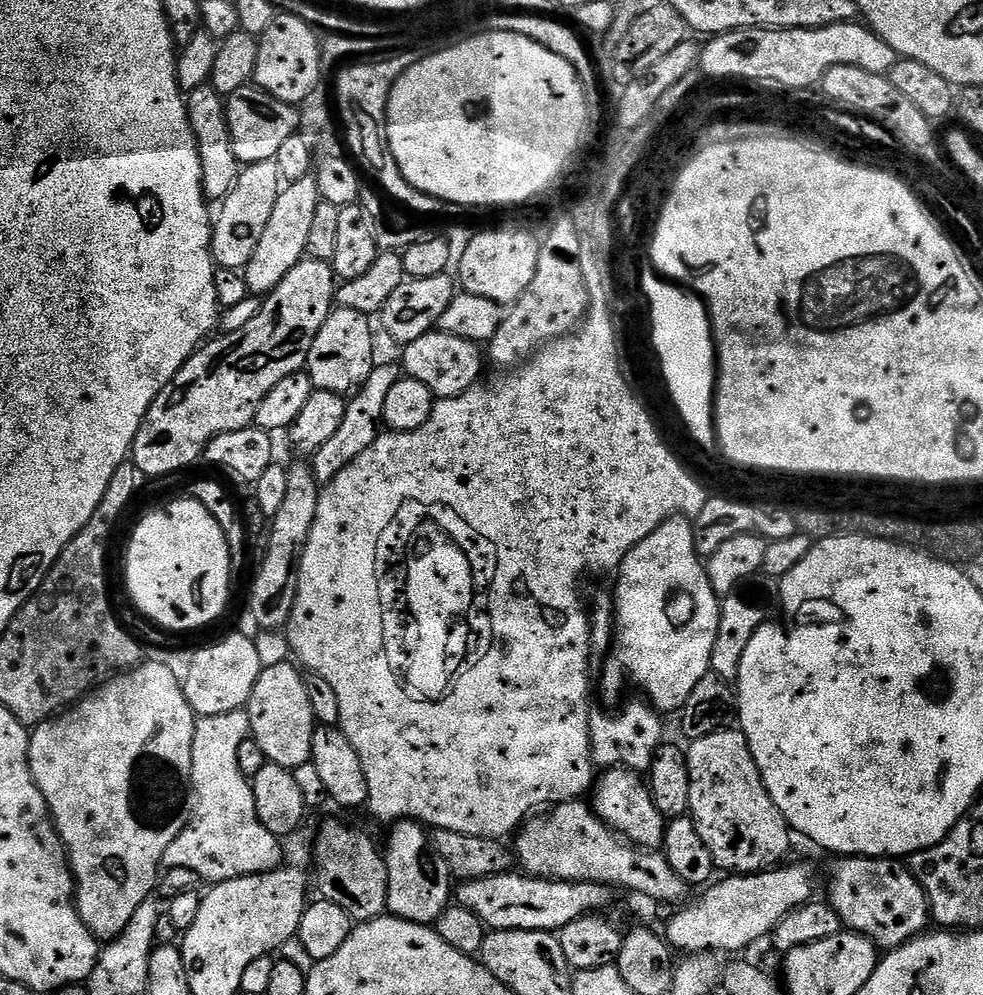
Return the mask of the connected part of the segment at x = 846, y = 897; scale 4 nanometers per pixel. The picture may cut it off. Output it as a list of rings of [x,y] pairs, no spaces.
[[[849,856],[837,859],[835,862],[837,864],[832,868],[832,877],[828,880],[826,900],[838,914],[840,923],[845,929],[868,936],[876,943],[877,949],[891,950],[900,948],[909,940],[916,939],[929,927],[927,924],[930,924],[930,913],[926,894],[920,883],[914,879],[911,872],[899,859]]]

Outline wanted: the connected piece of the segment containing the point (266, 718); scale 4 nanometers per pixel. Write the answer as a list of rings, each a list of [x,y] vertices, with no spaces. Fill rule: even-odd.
[[[285,662],[269,668],[261,667],[258,682],[254,682],[254,694],[250,694],[246,709],[250,718],[250,736],[258,742],[258,746],[262,746],[262,754],[269,764],[293,769],[311,761],[312,743],[318,725],[314,709],[310,706],[310,697],[306,695],[304,678],[305,673],[295,663]]]

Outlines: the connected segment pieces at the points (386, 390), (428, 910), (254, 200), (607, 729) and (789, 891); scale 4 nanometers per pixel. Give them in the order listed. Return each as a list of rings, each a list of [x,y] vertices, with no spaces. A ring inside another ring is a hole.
[[[377,363],[370,370],[366,382],[358,391],[351,393],[350,399],[346,403],[346,414],[342,414],[342,426],[338,426],[338,434],[334,434],[324,443],[317,452],[311,453],[310,463],[312,473],[316,476],[321,485],[329,484],[335,476],[342,474],[362,450],[367,450],[382,431],[382,421],[384,415],[382,409],[386,406],[386,398],[390,394],[390,389],[394,382],[398,382],[402,375],[402,368],[399,363],[380,364]]]
[[[398,820],[388,836],[388,904],[387,911],[399,920],[435,925],[454,892],[454,881],[448,875],[446,862],[432,851],[430,832],[419,820]]]
[[[275,160],[266,162],[254,162],[241,167],[238,182],[234,182],[234,190],[219,205],[220,213],[217,211],[212,225],[212,259],[216,261],[217,269],[236,268],[242,270],[254,258],[254,252],[258,250],[258,242],[266,231],[266,222],[270,222],[270,214],[274,211],[274,202],[278,202],[278,194],[282,187],[280,171]]]
[[[643,699],[640,700],[630,701],[624,712],[617,716],[603,716],[596,711],[591,713],[592,763],[597,769],[629,768],[637,774],[647,773],[657,748],[665,739],[664,724],[660,721],[663,720],[661,713]]]
[[[800,864],[784,867],[777,866],[763,872],[728,874],[723,877],[725,880],[717,879],[709,883],[701,891],[705,892],[689,908],[681,907],[681,912],[677,911],[672,919],[667,921],[666,939],[669,945],[680,954],[740,954],[747,944],[752,944],[763,936],[764,939],[771,937],[778,922],[786,918],[790,910],[813,899],[811,870]]]

